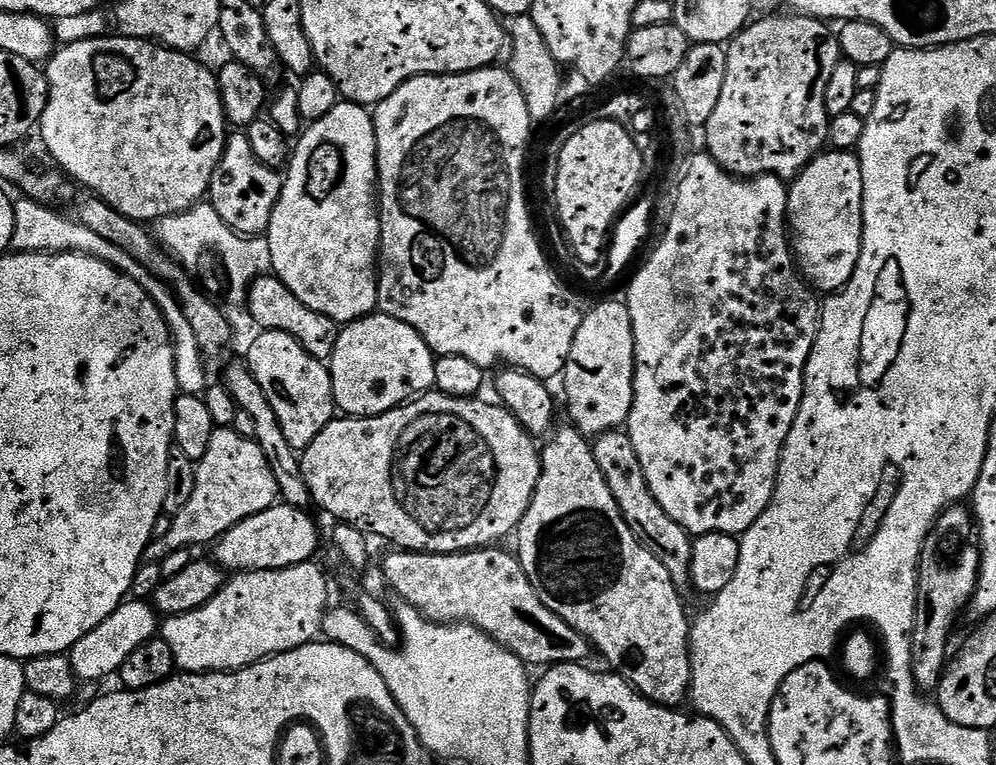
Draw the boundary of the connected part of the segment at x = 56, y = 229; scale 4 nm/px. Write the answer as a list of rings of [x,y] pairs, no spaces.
[[[17,199],[14,203],[14,234],[11,247],[17,252],[77,252],[90,258],[105,260],[111,268],[123,269],[124,251],[114,242],[104,240],[94,230],[82,226],[71,215],[63,216],[55,207],[39,204],[36,200]]]

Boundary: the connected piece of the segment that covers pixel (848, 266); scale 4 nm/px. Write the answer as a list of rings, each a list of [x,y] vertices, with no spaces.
[[[825,150],[809,162],[800,171],[799,176],[791,181],[788,188],[787,227],[794,241],[794,256],[798,267],[807,283],[817,293],[835,294],[850,282],[854,270],[858,266],[858,258],[862,250],[862,230],[864,215],[862,214],[862,166],[859,155],[855,151],[838,152]]]

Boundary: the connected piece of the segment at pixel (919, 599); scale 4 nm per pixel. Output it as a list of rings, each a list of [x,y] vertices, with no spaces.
[[[964,506],[945,508],[928,531],[928,537],[920,551],[920,566],[916,569],[916,628],[912,631],[912,673],[921,693],[932,694],[939,689],[940,677],[950,660],[948,639],[952,636],[952,627],[955,626],[960,612],[962,616],[972,601],[979,577],[980,545],[976,539],[976,522],[971,511]]]

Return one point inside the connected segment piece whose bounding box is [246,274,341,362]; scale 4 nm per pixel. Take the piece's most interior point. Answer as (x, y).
(274, 308)

